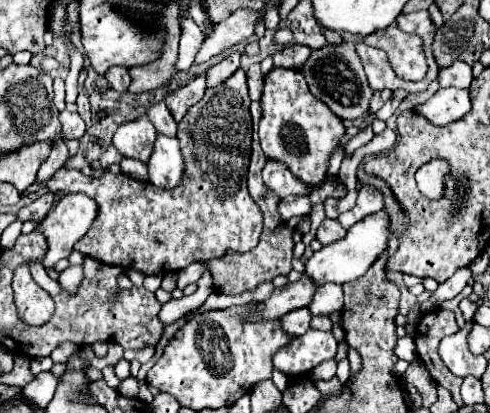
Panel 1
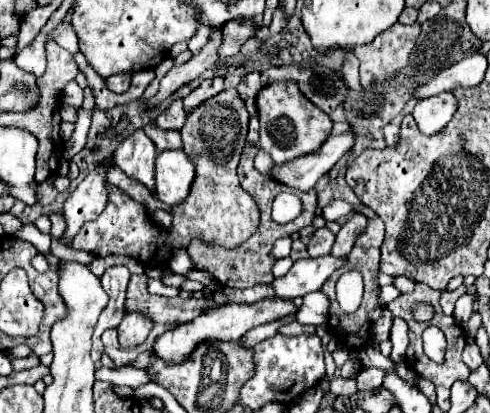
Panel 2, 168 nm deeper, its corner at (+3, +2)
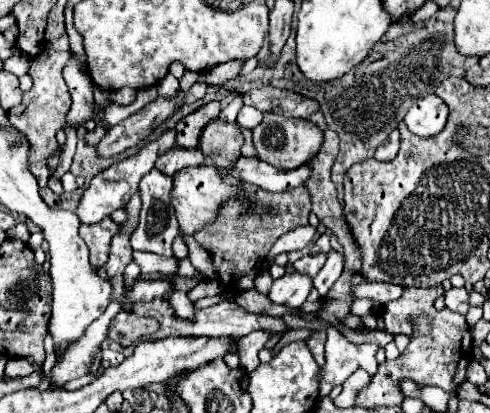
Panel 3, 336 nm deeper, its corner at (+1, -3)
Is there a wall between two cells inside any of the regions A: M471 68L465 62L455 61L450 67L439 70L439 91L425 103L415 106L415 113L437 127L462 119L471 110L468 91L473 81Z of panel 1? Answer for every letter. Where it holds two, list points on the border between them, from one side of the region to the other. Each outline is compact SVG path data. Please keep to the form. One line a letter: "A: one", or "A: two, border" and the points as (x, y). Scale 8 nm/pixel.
A: two, border (440, 88), (456, 87), (467, 90)

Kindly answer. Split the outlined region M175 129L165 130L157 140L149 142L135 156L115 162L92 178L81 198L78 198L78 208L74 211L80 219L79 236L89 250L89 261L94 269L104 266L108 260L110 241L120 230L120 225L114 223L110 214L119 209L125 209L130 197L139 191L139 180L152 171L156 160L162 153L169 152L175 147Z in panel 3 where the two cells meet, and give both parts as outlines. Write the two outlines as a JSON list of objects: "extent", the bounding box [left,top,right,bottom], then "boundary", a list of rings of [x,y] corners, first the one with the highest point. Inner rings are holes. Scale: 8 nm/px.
[{"extent":[74,129,175,225],"boundary":[[[175,129],[165,130],[157,140],[143,146],[135,156],[115,162],[96,174],[87,185],[82,197],[78,198],[77,202],[80,202],[78,208],[74,208],[80,223],[87,225],[97,224],[105,220],[105,218],[109,218],[112,212],[125,209],[130,197],[139,191],[139,180],[142,180],[145,174],[153,170],[156,160],[159,156],[162,156],[162,153],[169,152],[175,147],[175,139]]]},{"extent":[79,218,120,269],"boundary":[[[105,218],[100,223],[87,225],[81,223],[79,236],[81,236],[89,250],[89,261],[94,269],[104,266],[108,260],[110,241],[114,234],[120,230],[120,225],[112,219]]]}]

